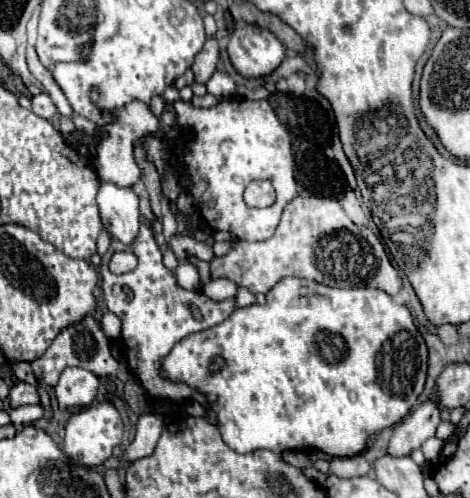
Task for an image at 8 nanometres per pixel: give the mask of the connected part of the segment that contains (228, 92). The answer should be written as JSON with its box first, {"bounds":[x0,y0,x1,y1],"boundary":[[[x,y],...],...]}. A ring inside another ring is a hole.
{"bounds":[205,71,237,101],"boundary":[[[219,71],[213,73],[213,77],[205,83],[205,87],[207,87],[207,91],[209,91],[211,95],[215,95],[219,101],[227,101],[227,99],[235,97],[235,93],[237,93],[235,83],[233,83],[227,75],[223,75],[223,73],[219,73]]]}

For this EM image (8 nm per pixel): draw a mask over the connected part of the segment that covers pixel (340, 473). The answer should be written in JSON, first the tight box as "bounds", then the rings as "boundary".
{"bounds":[331,455,371,479],"boundary":[[[355,455],[355,457],[335,457],[331,461],[331,473],[343,479],[351,479],[351,477],[365,477],[371,473],[371,465],[367,463],[367,459],[363,455]]]}

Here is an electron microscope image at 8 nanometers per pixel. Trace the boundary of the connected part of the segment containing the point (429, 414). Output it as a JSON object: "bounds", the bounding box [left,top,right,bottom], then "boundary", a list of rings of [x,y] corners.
{"bounds":[387,397,441,457],"boundary":[[[431,397],[425,403],[421,403],[407,419],[393,427],[387,453],[395,457],[411,455],[413,449],[419,449],[425,439],[435,435],[439,423],[441,423],[439,405],[435,403],[435,397]]]}

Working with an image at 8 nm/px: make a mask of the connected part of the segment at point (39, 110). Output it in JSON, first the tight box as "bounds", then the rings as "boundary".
{"bounds":[31,93,57,119],"boundary":[[[47,93],[33,95],[33,97],[31,97],[31,101],[33,101],[33,113],[35,113],[35,115],[45,117],[45,119],[55,119],[57,109],[55,109],[55,105],[51,103],[51,99],[49,99],[49,95],[47,95]]]}

